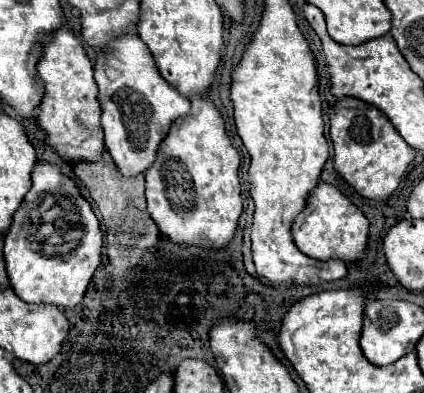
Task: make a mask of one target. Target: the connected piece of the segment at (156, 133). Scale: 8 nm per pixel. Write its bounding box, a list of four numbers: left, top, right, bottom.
[95,31,191,177]

